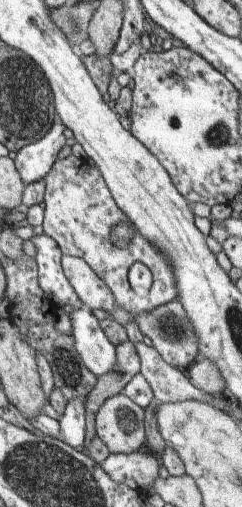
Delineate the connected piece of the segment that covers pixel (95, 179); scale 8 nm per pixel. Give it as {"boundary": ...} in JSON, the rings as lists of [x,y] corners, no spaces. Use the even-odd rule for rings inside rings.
{"boundary":[[[70,155],[64,160],[57,159],[44,180],[44,234],[58,244],[63,255],[78,257],[88,263],[98,278],[102,278],[112,290],[116,306],[122,306],[126,312],[139,317],[142,313],[151,313],[174,301],[178,295],[174,270],[170,264],[166,264],[166,258],[154,250],[154,246],[150,246],[150,242],[146,242],[134,229],[132,242],[126,248],[118,248],[110,240],[110,230],[116,224],[130,223],[117,202],[114,202],[113,194],[110,194],[109,186],[106,186],[105,178],[102,178],[96,166],[90,166],[82,158]],[[136,262],[144,264],[152,273],[153,285],[144,298],[136,295],[128,281],[130,267]]]}

